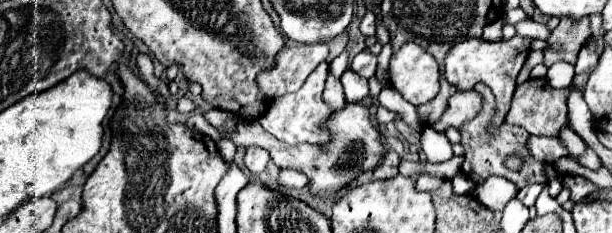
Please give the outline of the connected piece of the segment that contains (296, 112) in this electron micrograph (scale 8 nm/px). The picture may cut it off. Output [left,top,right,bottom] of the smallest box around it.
[261,62,333,146]

